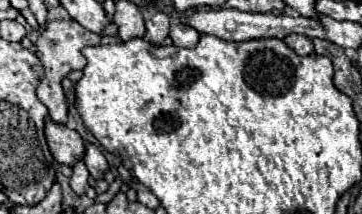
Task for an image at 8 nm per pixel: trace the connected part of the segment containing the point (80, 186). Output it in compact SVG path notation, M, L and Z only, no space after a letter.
M78 161L78 163L74 165L74 175L70 177L70 187L72 187L72 191L74 191L78 197L82 197L82 195L86 193L88 177L90 177L90 173L88 173L86 165L84 165L82 161Z

